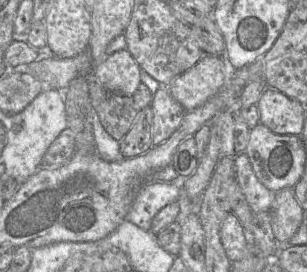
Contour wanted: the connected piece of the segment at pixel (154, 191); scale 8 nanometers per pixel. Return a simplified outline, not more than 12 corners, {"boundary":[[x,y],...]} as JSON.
{"boundary":[[147,182],[137,192],[126,220],[148,231],[154,216],[176,201],[181,214],[197,203],[183,187]]}

